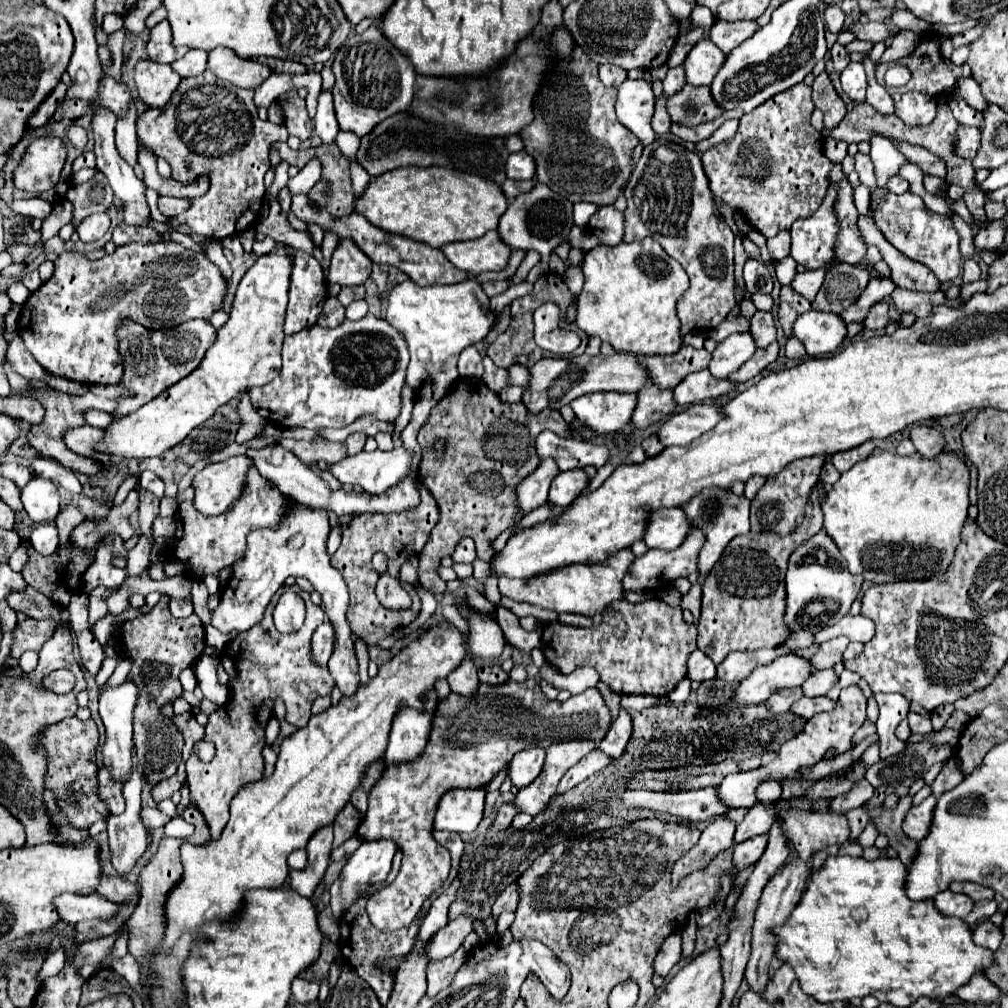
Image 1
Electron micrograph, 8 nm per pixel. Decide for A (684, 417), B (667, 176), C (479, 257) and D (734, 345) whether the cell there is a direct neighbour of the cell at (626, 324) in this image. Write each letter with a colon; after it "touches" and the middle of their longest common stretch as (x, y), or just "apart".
A: apart
B: touches (682, 268)
C: apart
D: apart

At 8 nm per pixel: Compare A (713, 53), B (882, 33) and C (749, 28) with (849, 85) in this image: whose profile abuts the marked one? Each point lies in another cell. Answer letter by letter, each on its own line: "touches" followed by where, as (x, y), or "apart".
A: apart
B: apart
C: apart

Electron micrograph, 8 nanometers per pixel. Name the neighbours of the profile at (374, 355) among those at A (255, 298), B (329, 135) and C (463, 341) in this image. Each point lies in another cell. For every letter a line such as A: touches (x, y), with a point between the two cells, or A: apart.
A: touches (280, 369)
B: apart
C: touches (406, 344)

